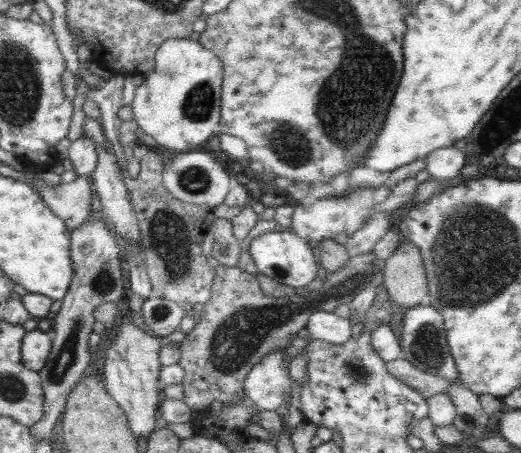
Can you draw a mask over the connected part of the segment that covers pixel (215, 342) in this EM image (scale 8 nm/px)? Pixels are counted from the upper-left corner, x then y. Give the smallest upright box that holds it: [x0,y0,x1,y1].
[179,252,374,411]

